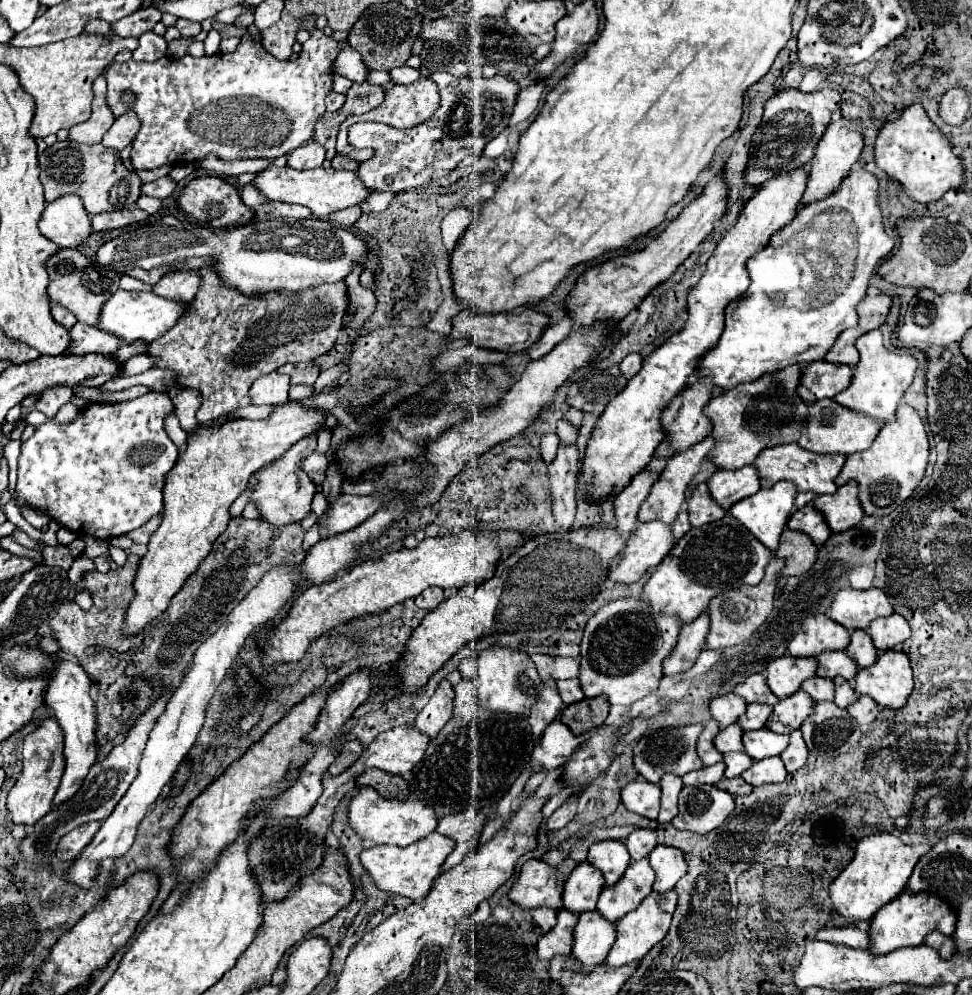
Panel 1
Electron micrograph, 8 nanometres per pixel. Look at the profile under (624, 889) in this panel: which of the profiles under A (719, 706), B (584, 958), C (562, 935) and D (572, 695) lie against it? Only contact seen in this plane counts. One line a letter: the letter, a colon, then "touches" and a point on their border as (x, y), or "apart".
A: apart
B: touches (603, 918)
C: apart
D: apart

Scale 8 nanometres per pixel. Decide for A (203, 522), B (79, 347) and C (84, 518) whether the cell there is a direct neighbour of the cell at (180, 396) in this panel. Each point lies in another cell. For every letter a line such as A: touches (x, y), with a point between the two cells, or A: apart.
A: touches (196, 431)
B: apart
C: touches (171, 401)

